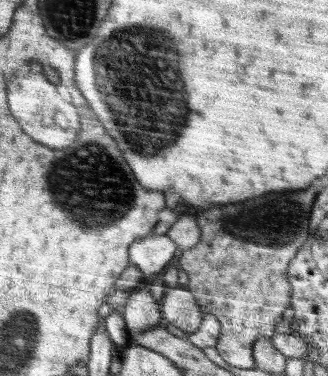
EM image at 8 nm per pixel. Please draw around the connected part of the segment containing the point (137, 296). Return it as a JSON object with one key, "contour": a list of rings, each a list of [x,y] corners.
{"contour":[[[139,283],[129,292],[129,298],[121,312],[128,330],[149,330],[157,326],[161,320],[159,305],[160,302],[151,296],[149,284]]]}

